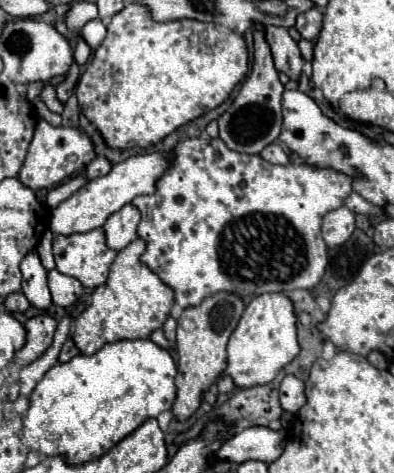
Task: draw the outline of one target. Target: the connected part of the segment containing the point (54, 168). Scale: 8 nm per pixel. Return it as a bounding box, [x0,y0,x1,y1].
[19,119,95,191]

